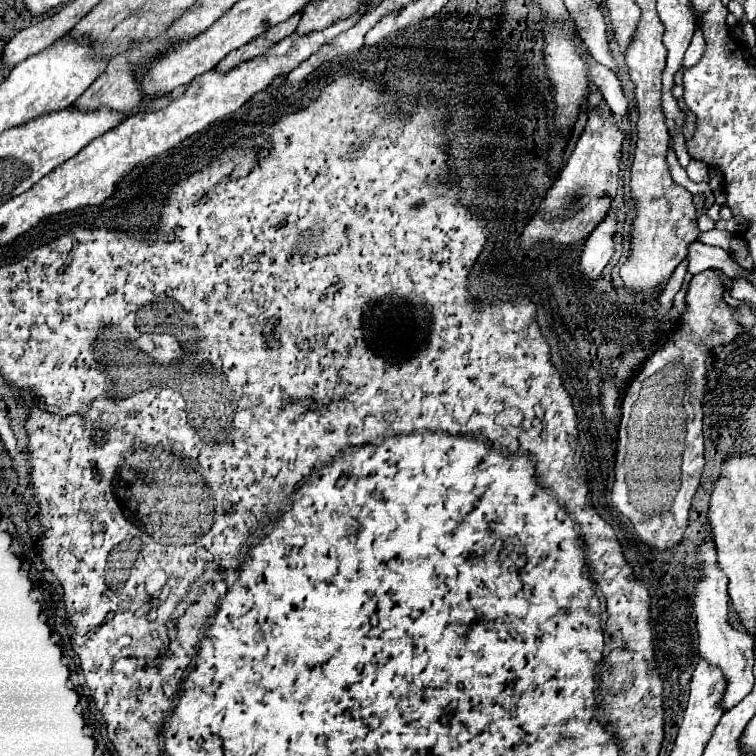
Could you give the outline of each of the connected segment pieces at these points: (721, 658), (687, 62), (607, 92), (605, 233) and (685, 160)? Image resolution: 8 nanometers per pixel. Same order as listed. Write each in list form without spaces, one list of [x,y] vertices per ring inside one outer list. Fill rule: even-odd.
[[[710,537],[704,539],[700,547],[700,555],[696,561],[696,567],[700,569],[702,577],[700,583],[696,585],[696,597],[694,597],[694,609],[698,613],[698,633],[700,633],[700,657],[706,659],[710,665],[720,667],[724,679],[726,679],[726,691],[720,701],[722,711],[730,711],[734,705],[738,705],[754,685],[754,675],[752,675],[752,665],[754,665],[754,639],[746,631],[732,629],[728,623],[728,607],[730,607],[730,597],[726,593],[728,579],[718,567],[716,561],[716,549]]]
[[[697,28],[692,41],[690,41],[690,47],[688,47],[686,55],[684,55],[684,69],[688,69],[694,63],[698,63],[698,59],[702,57],[702,53],[704,53],[704,37],[701,29]]]
[[[590,61],[590,77],[592,77],[592,83],[606,97],[614,115],[620,115],[620,117],[626,115],[628,113],[628,99],[624,97],[620,81],[616,79],[616,75],[608,67],[602,67],[596,61]]]
[[[610,211],[608,217],[590,233],[586,247],[580,257],[580,273],[588,281],[598,281],[602,269],[608,265],[612,253],[614,253],[614,243],[612,243],[612,233],[616,227],[618,215],[616,211]]]
[[[671,131],[671,144],[682,167],[686,168],[691,161],[691,157],[687,151],[685,138],[680,131]]]

